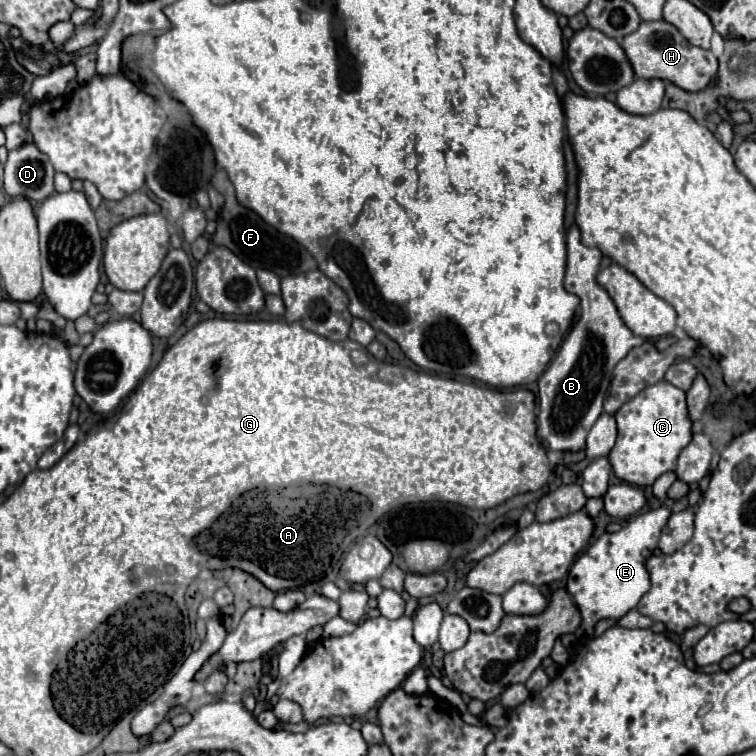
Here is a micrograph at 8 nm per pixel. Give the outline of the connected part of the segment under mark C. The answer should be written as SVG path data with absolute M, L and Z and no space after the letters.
M661 380L639 392L633 400L615 412L619 436L613 450L607 454L609 464L619 480L633 486L651 486L661 474L673 472L679 452L691 442L691 418L687 410L685 392Z

